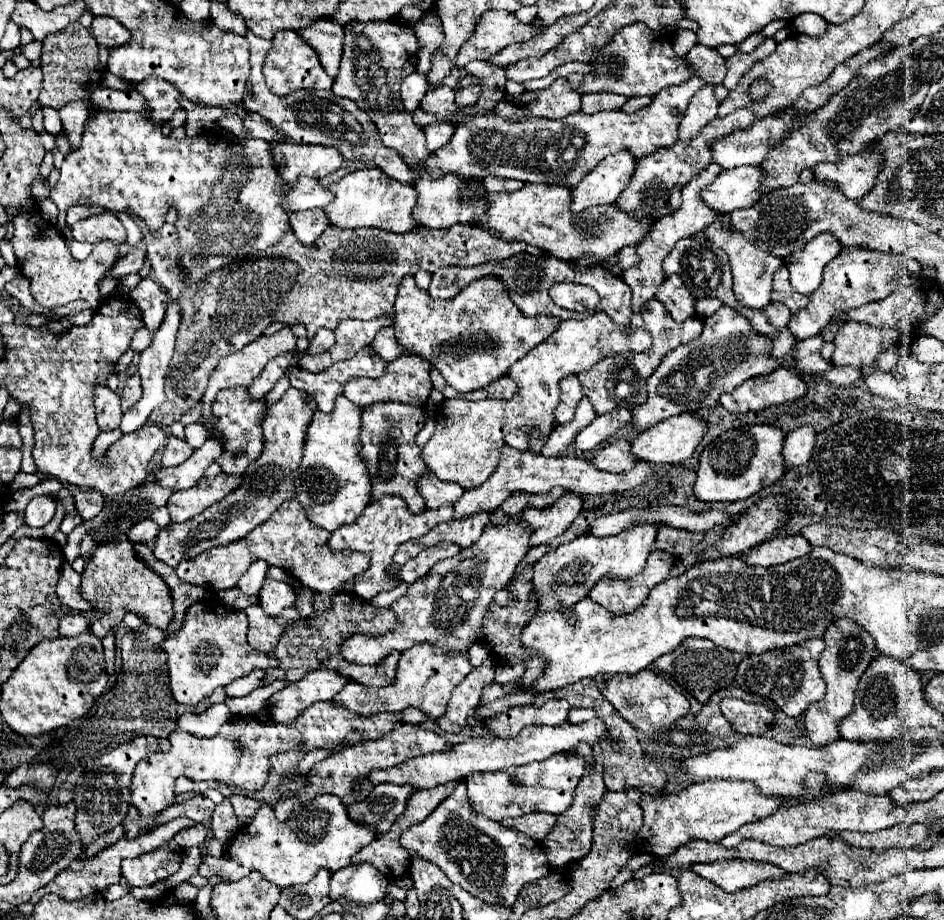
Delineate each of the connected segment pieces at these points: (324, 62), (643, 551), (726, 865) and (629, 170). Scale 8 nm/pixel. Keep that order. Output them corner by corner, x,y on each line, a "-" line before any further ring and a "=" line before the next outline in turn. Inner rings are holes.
325,18
313,20
307,28
297,30
297,34
317,52
321,66
329,76
335,76
339,68
341,44
343,44
341,32
343,32
343,26
329,24
329,20
=
641,524
637,528
619,532
617,536
593,536
585,534
571,542
549,550
533,568
533,598
537,598
537,614
569,608
577,600
585,598
589,590
603,578
629,580
643,572
645,560
653,550
657,536
655,524
=
723,860
709,864
693,864
691,870
713,884
721,886
727,892
735,892
737,888
749,888
767,878
781,878
785,872
769,862
759,860
=
619,150
601,160
573,188
573,212
581,212
593,204
611,204
631,184
635,172
635,156
629,150

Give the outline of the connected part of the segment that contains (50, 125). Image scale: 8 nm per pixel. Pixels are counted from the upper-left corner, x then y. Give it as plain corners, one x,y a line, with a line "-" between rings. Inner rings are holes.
43,106
41,112
43,112
43,124
45,124
45,128
47,128
49,132
53,132
53,134
58,134
63,129
58,110
57,118
51,118
51,108
47,108
47,106

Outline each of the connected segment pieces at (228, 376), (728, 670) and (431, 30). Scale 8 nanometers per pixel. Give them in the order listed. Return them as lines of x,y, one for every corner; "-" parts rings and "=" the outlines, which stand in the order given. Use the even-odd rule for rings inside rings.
285,326
283,330
279,330
279,332
271,334
271,336
265,336
265,334
263,334
263,336
259,336
257,340
249,342
247,346
243,346
241,350
237,350
237,352
225,356
225,358
221,358
219,364
217,364
217,368
215,368
215,370
211,372
211,376
209,376
209,386
207,386
207,390
205,390
203,398
201,398
201,406
203,406
203,410
201,410
201,422
205,422
209,430
215,426
217,416
213,414
211,404
213,404
213,400
215,400
215,396
217,396
219,390
229,388
229,386
249,386
249,384
259,376
261,368
265,368
265,364
267,364
269,360
273,360
273,358
277,358
277,356
281,356
281,354
287,354
287,352
293,352
293,350
295,350
295,342
297,342
297,338
293,336
291,328
=
685,638
671,654
665,654
661,658
657,658
653,662
653,668
657,672
669,674
685,692
689,692
691,696
695,696
701,704
705,704
709,700
709,696
725,686
729,686
735,678
735,656
733,652
713,644
711,640
703,640
703,638
=
425,14
423,20
415,26
415,34
417,34
417,40
421,42
417,72
427,74
431,68
431,54
435,52
437,44
443,42
443,28
441,28
439,16
437,14

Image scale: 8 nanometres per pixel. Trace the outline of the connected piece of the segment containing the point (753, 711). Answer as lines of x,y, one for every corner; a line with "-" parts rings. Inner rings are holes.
723,700
721,712
739,734
761,734
773,726
773,712
763,704
749,704
743,700

